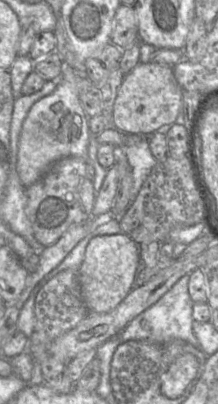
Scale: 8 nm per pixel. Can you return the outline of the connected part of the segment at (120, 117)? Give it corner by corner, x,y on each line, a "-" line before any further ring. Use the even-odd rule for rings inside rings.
139,62
125,74
113,107
113,126
125,133
150,136
179,121
182,113
182,92
172,70
173,66

